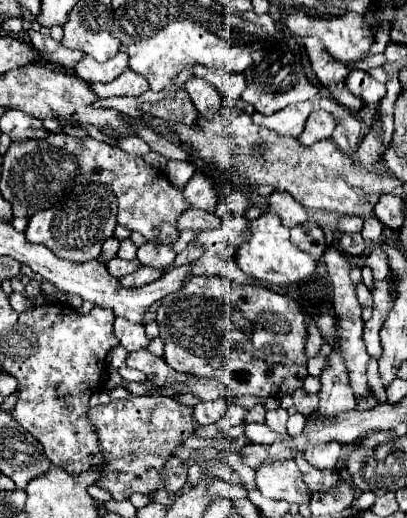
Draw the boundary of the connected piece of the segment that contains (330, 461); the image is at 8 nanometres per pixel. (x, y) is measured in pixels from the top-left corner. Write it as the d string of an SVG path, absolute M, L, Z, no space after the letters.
M331 441L331 445L324 447L323 451L317 451L320 450L317 447L315 449L308 449L308 451L304 452L304 457L314 467L333 469L340 460L342 448L343 445L340 442Z

